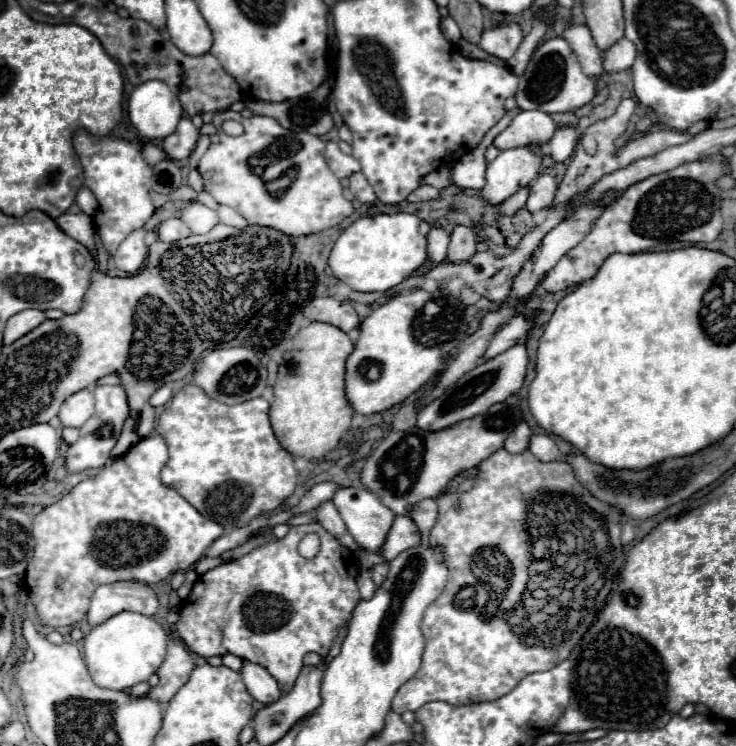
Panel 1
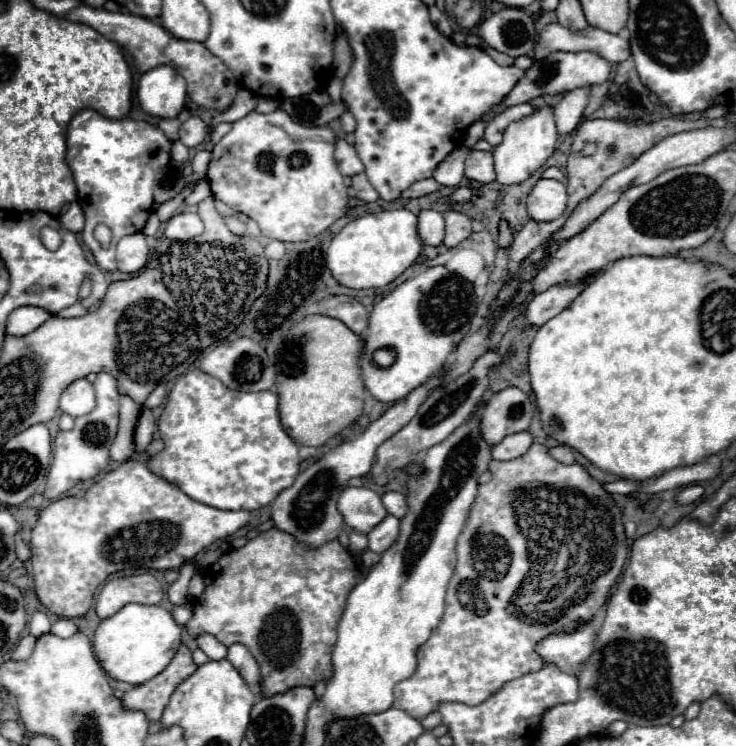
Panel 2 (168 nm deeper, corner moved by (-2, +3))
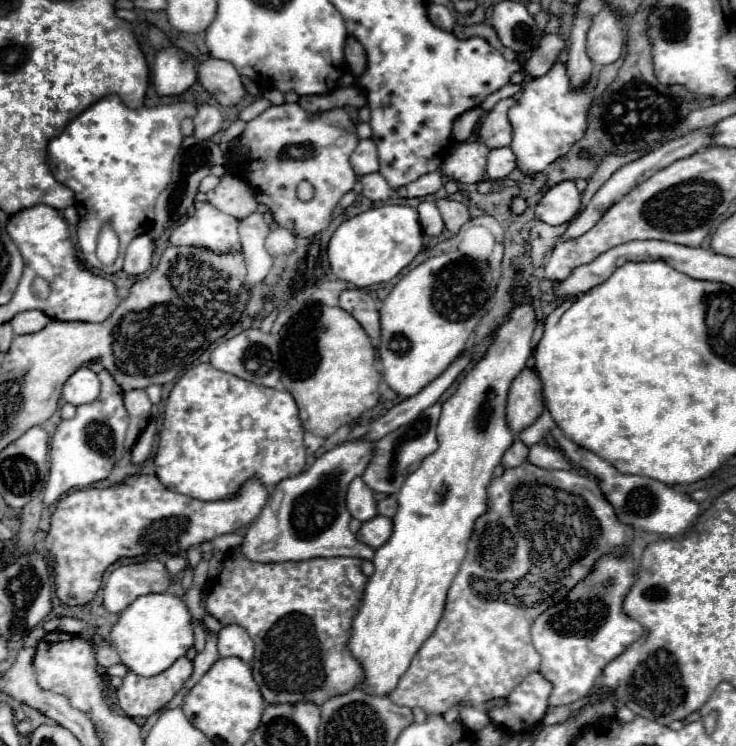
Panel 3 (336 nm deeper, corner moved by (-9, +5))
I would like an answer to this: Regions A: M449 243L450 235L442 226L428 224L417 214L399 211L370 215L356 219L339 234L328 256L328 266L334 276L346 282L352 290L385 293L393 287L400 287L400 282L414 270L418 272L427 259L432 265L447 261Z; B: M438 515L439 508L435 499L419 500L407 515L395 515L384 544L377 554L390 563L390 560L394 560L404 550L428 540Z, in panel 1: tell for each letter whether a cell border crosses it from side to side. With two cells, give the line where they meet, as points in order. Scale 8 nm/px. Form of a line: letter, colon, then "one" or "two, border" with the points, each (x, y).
A: two, border (431, 225), (425, 235), (427, 258)
B: two, border (408, 515), (417, 528), (422, 540)

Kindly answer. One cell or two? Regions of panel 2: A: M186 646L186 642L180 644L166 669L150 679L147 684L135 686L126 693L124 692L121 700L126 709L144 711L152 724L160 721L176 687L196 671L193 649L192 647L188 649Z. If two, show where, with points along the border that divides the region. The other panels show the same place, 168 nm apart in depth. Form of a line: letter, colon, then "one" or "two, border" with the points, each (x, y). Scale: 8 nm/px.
A: one

